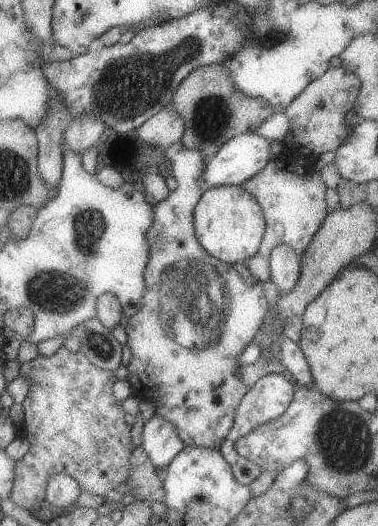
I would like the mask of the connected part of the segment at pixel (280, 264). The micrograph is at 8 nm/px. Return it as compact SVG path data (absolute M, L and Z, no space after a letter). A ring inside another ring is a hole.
M278 244L269 254L269 280L279 294L294 288L300 274L300 258L287 244Z

